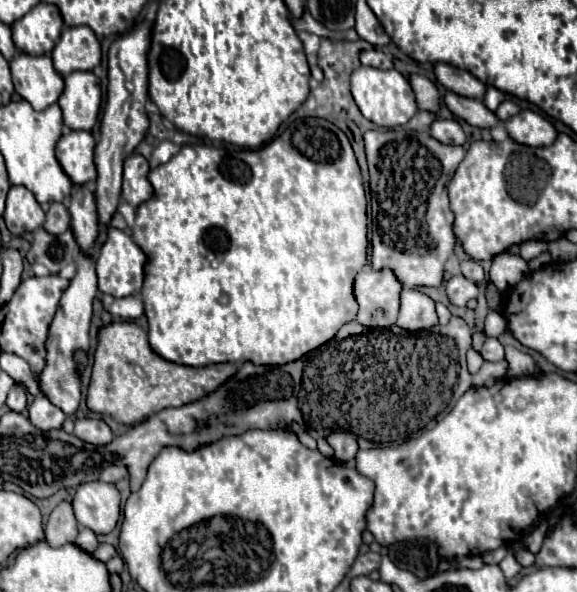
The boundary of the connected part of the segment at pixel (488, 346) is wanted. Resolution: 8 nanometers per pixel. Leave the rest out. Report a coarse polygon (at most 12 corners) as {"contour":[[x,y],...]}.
{"contour":[[486,339],[480,355],[484,361],[504,359],[504,347],[498,339]]}

